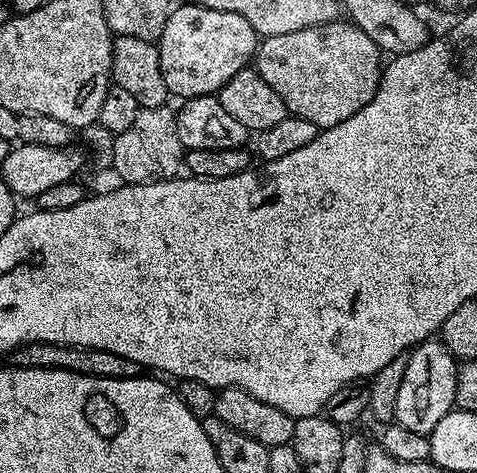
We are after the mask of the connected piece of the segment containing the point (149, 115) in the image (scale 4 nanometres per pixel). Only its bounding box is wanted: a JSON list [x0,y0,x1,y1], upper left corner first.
[111,104,186,185]

